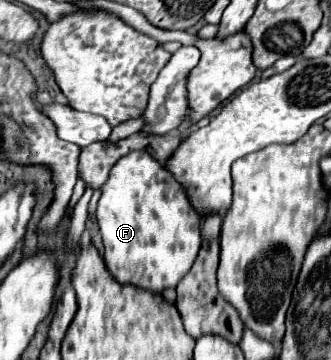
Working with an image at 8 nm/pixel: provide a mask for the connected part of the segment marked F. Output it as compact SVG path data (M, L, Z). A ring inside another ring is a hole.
M146 151L124 155L110 171L98 201L104 261L120 283L136 283L162 293L190 271L200 249L200 215L190 207L184 187Z

